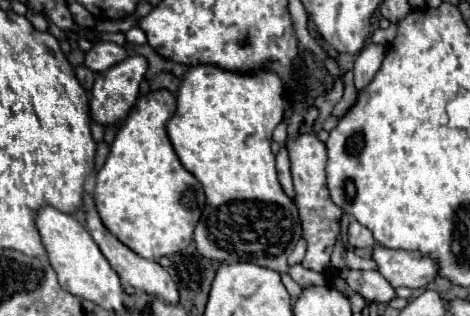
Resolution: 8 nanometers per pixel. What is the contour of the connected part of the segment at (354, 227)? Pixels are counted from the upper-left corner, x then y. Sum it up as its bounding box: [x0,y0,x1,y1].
[348,220,374,248]

